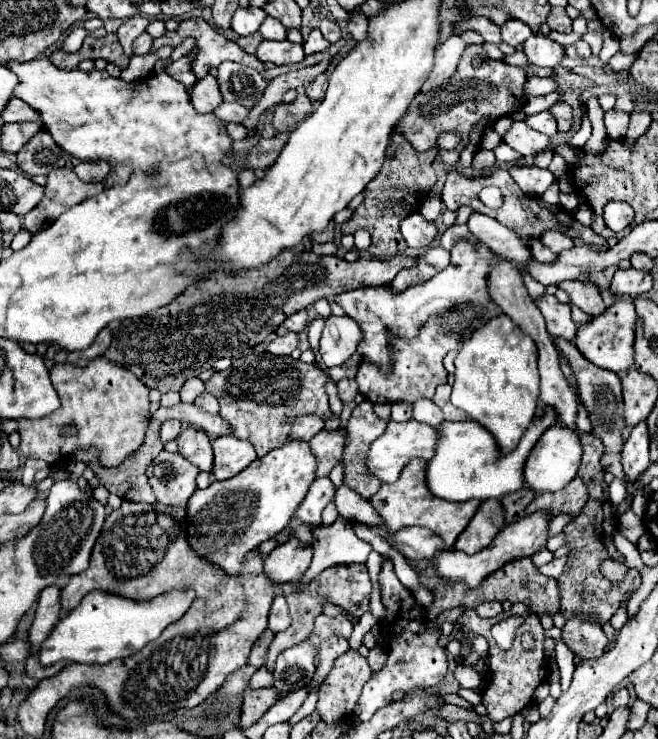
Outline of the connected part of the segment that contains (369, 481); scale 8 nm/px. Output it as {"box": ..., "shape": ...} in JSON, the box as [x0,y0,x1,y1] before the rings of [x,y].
{"box":[343,402,385,500],"shape":[[[361,402],[347,426],[345,426],[345,448],[343,448],[343,466],[345,466],[345,484],[357,490],[365,500],[369,500],[381,486],[375,476],[369,476],[365,470],[365,454],[371,440],[379,438],[385,432],[385,422],[373,412],[373,402]]]}

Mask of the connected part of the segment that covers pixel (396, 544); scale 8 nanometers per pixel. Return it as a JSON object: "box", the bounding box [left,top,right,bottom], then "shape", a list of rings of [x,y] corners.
{"box":[365,524,443,562],"shape":[[[365,524],[369,530],[375,530],[377,534],[381,534],[387,544],[397,550],[399,554],[403,554],[405,560],[415,562],[415,560],[427,560],[431,558],[437,550],[443,550],[443,540],[439,536],[435,536],[433,532],[429,532],[429,528],[423,526],[409,526],[409,528],[401,528],[397,532],[391,532],[387,526],[373,526],[373,524]]]}

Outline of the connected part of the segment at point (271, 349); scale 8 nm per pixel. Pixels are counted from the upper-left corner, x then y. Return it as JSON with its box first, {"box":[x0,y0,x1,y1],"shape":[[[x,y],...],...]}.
{"box":[267,332,299,356],"shape":[[[287,332],[285,336],[277,336],[269,346],[267,352],[273,356],[289,356],[297,348],[299,336],[295,332]]]}

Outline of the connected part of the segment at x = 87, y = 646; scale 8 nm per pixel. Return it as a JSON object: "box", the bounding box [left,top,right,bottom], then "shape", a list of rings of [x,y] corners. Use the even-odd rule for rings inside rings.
{"box":[39,590,193,666],"shape":[[[181,590],[181,592],[169,592],[165,596],[153,598],[149,602],[133,602],[127,598],[119,598],[107,592],[89,592],[81,604],[71,610],[71,616],[65,616],[51,632],[51,636],[43,642],[41,646],[41,654],[39,654],[39,662],[43,666],[55,664],[59,660],[67,660],[67,662],[83,662],[83,664],[107,664],[115,658],[125,658],[131,656],[135,652],[139,652],[147,642],[155,640],[161,636],[163,628],[167,628],[171,622],[179,620],[187,610],[189,604],[193,604],[193,592],[189,590]]]}

